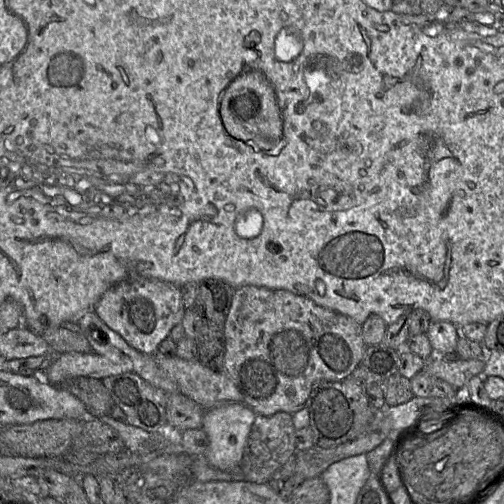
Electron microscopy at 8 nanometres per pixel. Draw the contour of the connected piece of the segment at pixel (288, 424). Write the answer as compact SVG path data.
M277 412L271 416L256 415L240 463L240 472L244 476L244 481L266 484L271 475L281 468L296 451L295 431L290 413Z

